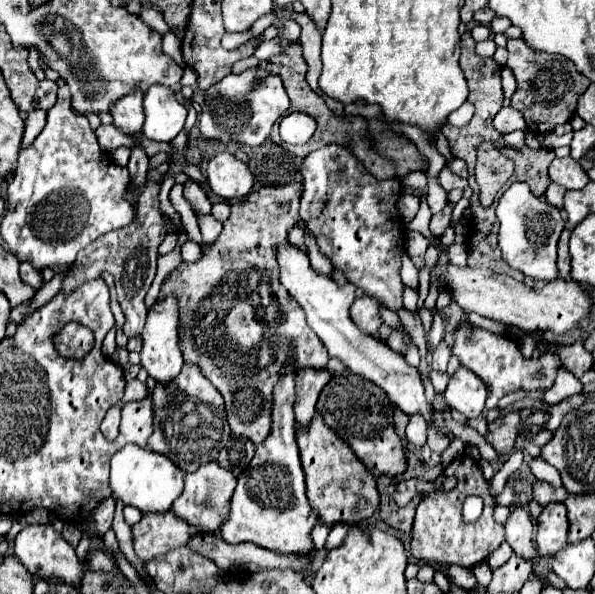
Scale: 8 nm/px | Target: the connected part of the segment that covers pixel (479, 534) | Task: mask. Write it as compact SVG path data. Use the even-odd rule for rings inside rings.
M459 455L447 469L457 471L457 481L459 481L457 487L451 491L441 489L442 477L431 482L409 479L397 485L397 501L401 503L409 503L415 495L425 493L421 503L417 505L417 515L411 529L411 555L427 563L443 563L443 565L455 563L461 567L473 567L475 563L491 555L505 541L505 527L493 521L493 515L491 515L493 497L489 493L489 485L481 473L479 463L469 455ZM469 495L479 495L485 501L483 515L473 523L465 523L461 519L461 507L465 497Z

